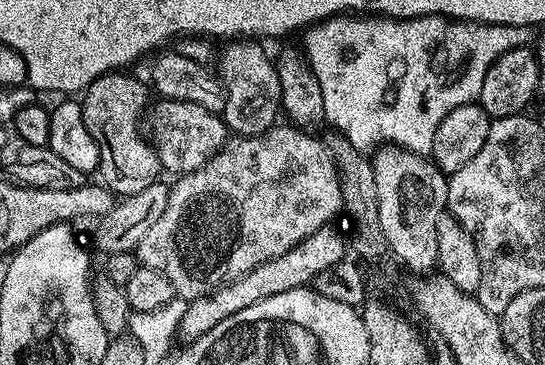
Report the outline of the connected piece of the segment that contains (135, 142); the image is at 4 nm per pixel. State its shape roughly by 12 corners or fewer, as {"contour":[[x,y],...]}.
{"contour":[[100,75],[79,99],[100,182],[140,193],[163,171],[143,134],[145,87]]}

